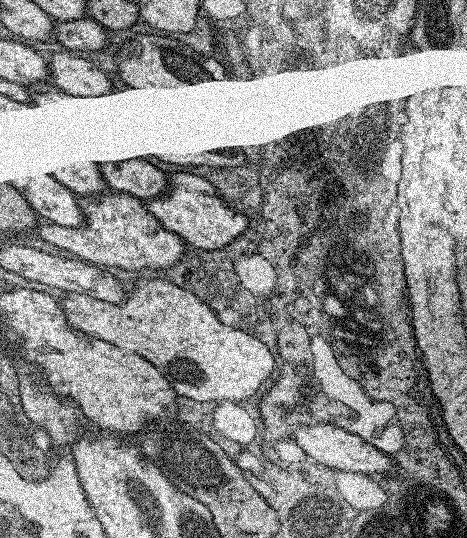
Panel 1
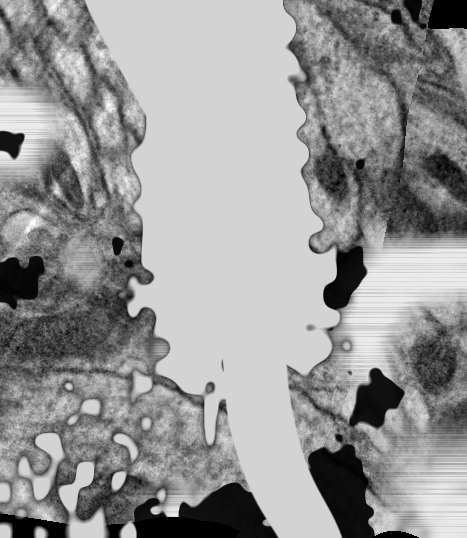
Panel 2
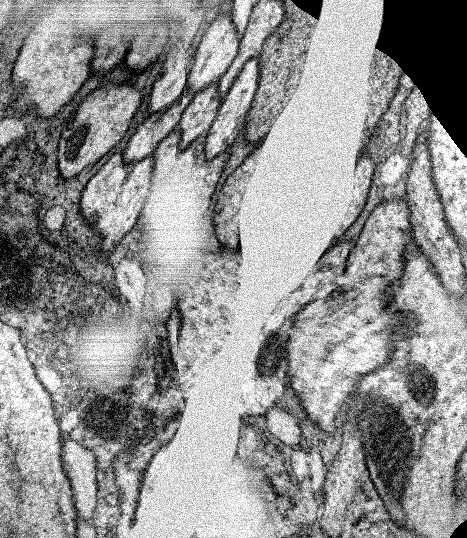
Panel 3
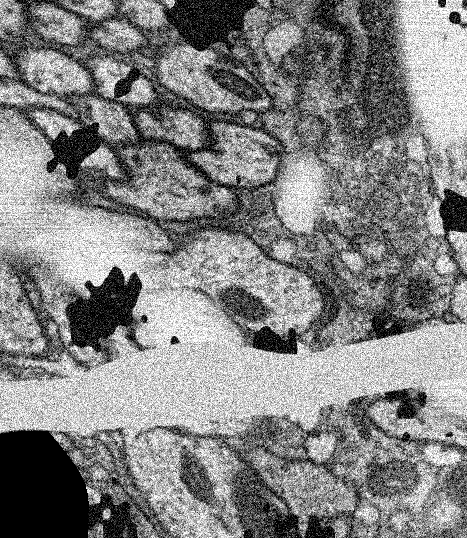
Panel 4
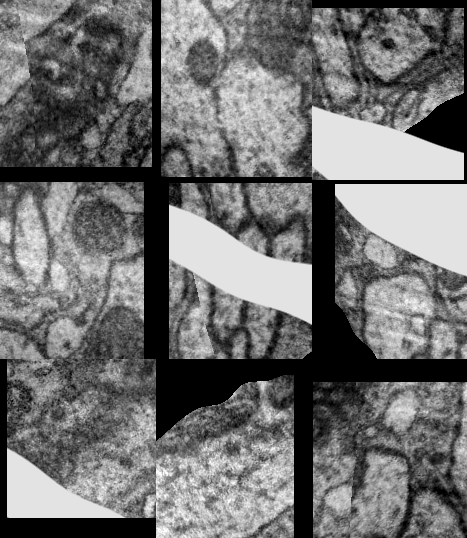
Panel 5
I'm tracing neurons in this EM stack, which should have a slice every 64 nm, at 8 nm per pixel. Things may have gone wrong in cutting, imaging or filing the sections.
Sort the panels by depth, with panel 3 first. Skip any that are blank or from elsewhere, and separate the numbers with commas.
3, 4, 2, 1, 5

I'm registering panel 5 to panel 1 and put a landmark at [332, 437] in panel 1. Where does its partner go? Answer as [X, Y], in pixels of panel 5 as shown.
[24, 248]

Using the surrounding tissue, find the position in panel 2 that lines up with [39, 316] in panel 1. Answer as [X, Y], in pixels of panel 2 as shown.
[302, 17]

